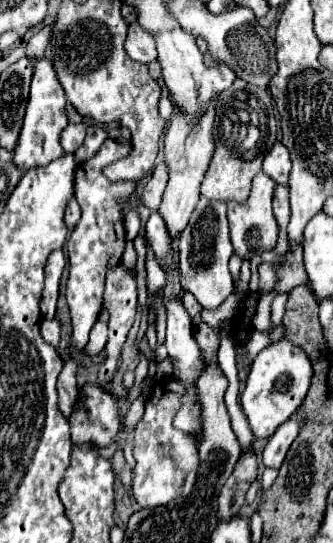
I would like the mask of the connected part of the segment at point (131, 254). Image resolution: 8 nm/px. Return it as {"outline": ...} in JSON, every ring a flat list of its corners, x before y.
{"outline":[[128,240,128,242,126,242,126,250,124,250,122,260,124,260,124,266,126,266,130,272,134,272,134,274,136,274,138,254,136,254,136,248,134,248,134,242,132,242,132,240]]}

